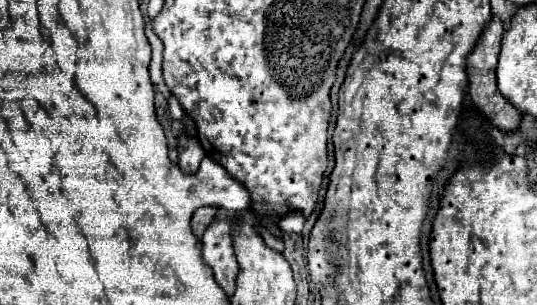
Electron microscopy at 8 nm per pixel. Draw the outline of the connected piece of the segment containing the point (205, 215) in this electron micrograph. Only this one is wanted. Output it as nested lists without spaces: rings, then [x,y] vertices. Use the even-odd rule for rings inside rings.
[[[204,206],[204,208],[198,208],[192,216],[192,230],[198,238],[202,238],[202,232],[206,230],[206,226],[214,220],[214,214],[216,214],[216,208],[214,206]]]

